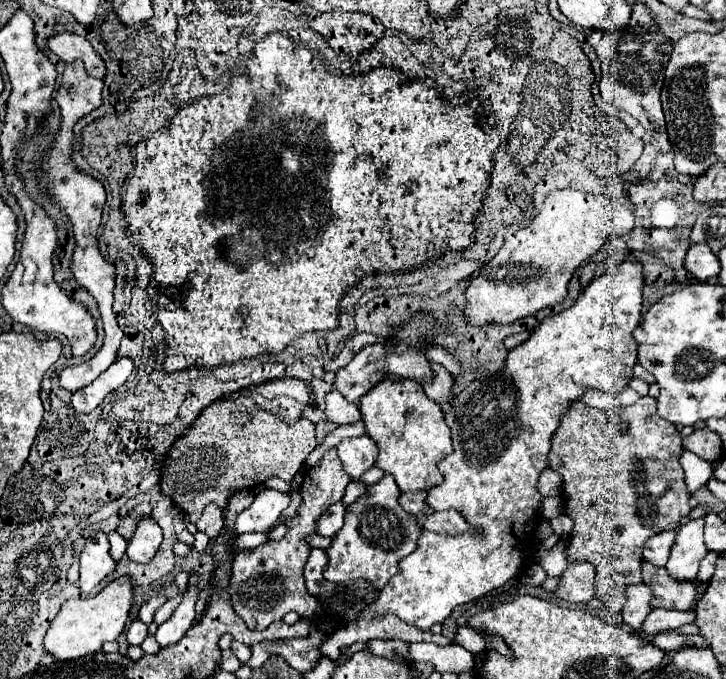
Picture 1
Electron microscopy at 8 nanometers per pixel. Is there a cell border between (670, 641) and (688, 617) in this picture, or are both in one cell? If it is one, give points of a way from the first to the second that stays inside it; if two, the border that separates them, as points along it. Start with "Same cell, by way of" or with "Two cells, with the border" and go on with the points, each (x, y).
Two cells, with the border (655, 636), (662, 632), (678, 632)

